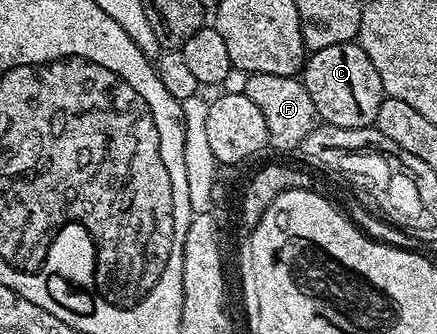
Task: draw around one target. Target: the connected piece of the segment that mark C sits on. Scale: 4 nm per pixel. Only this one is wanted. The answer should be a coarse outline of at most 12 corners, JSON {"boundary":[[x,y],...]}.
{"boundary":[[334,42],[305,61],[318,117],[376,125],[385,91],[360,43]]}

